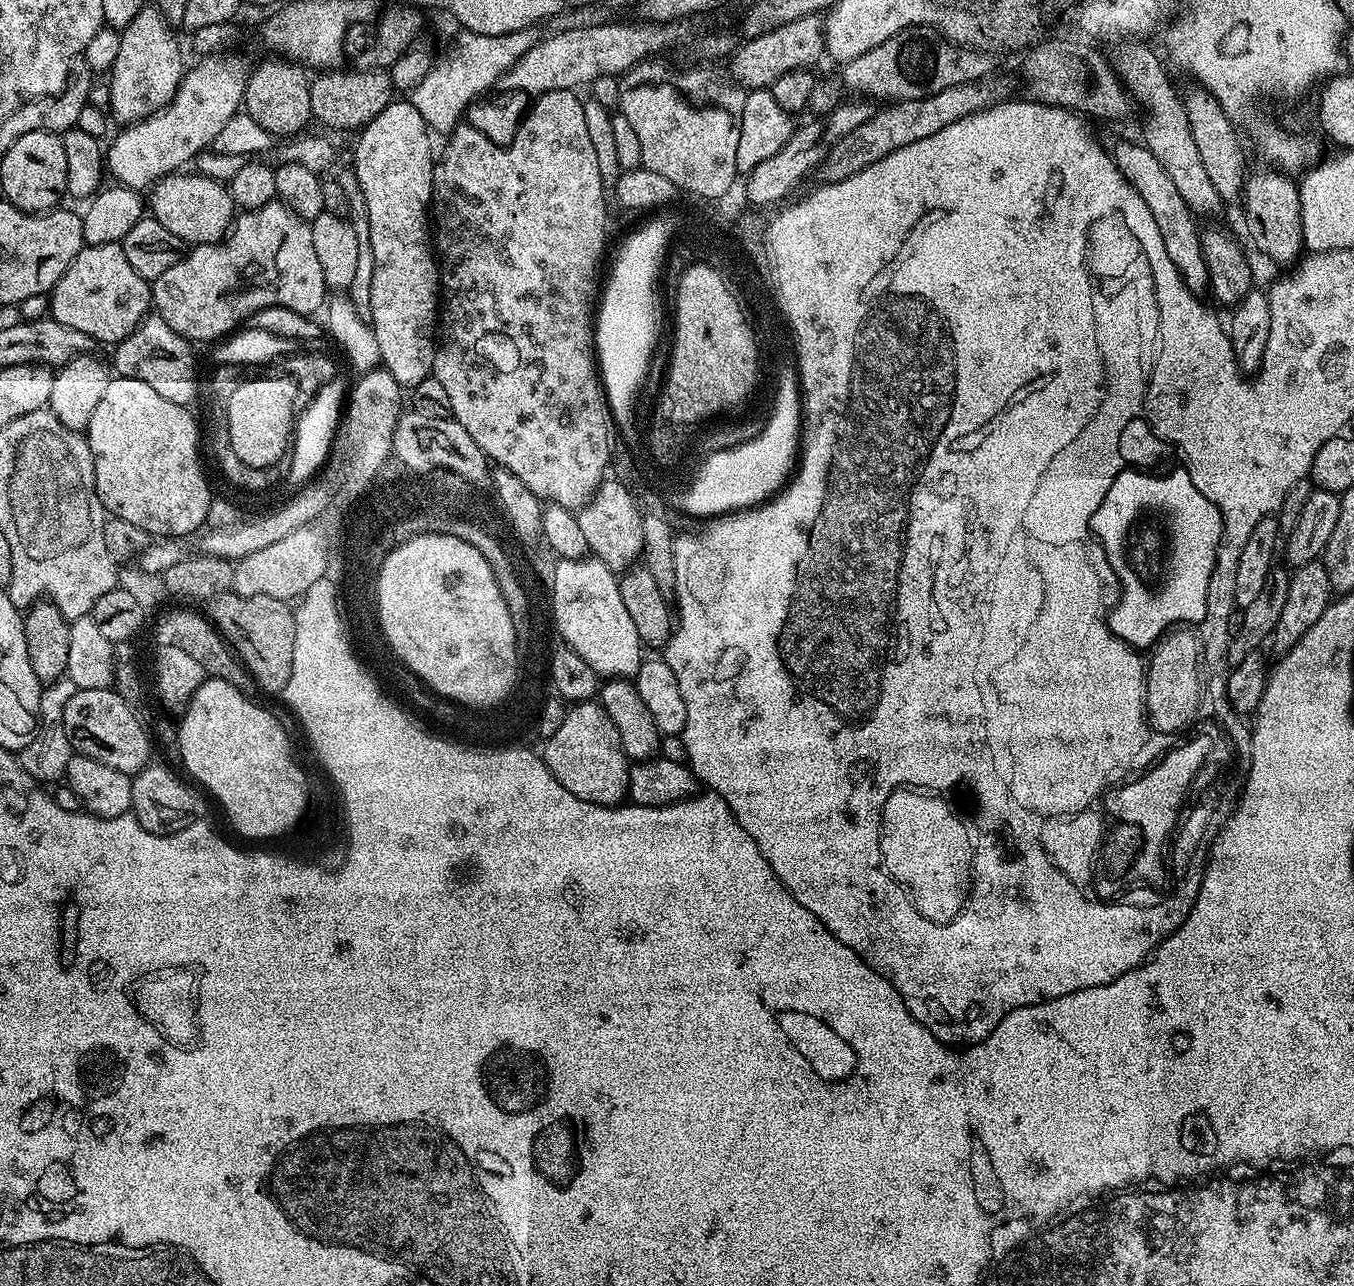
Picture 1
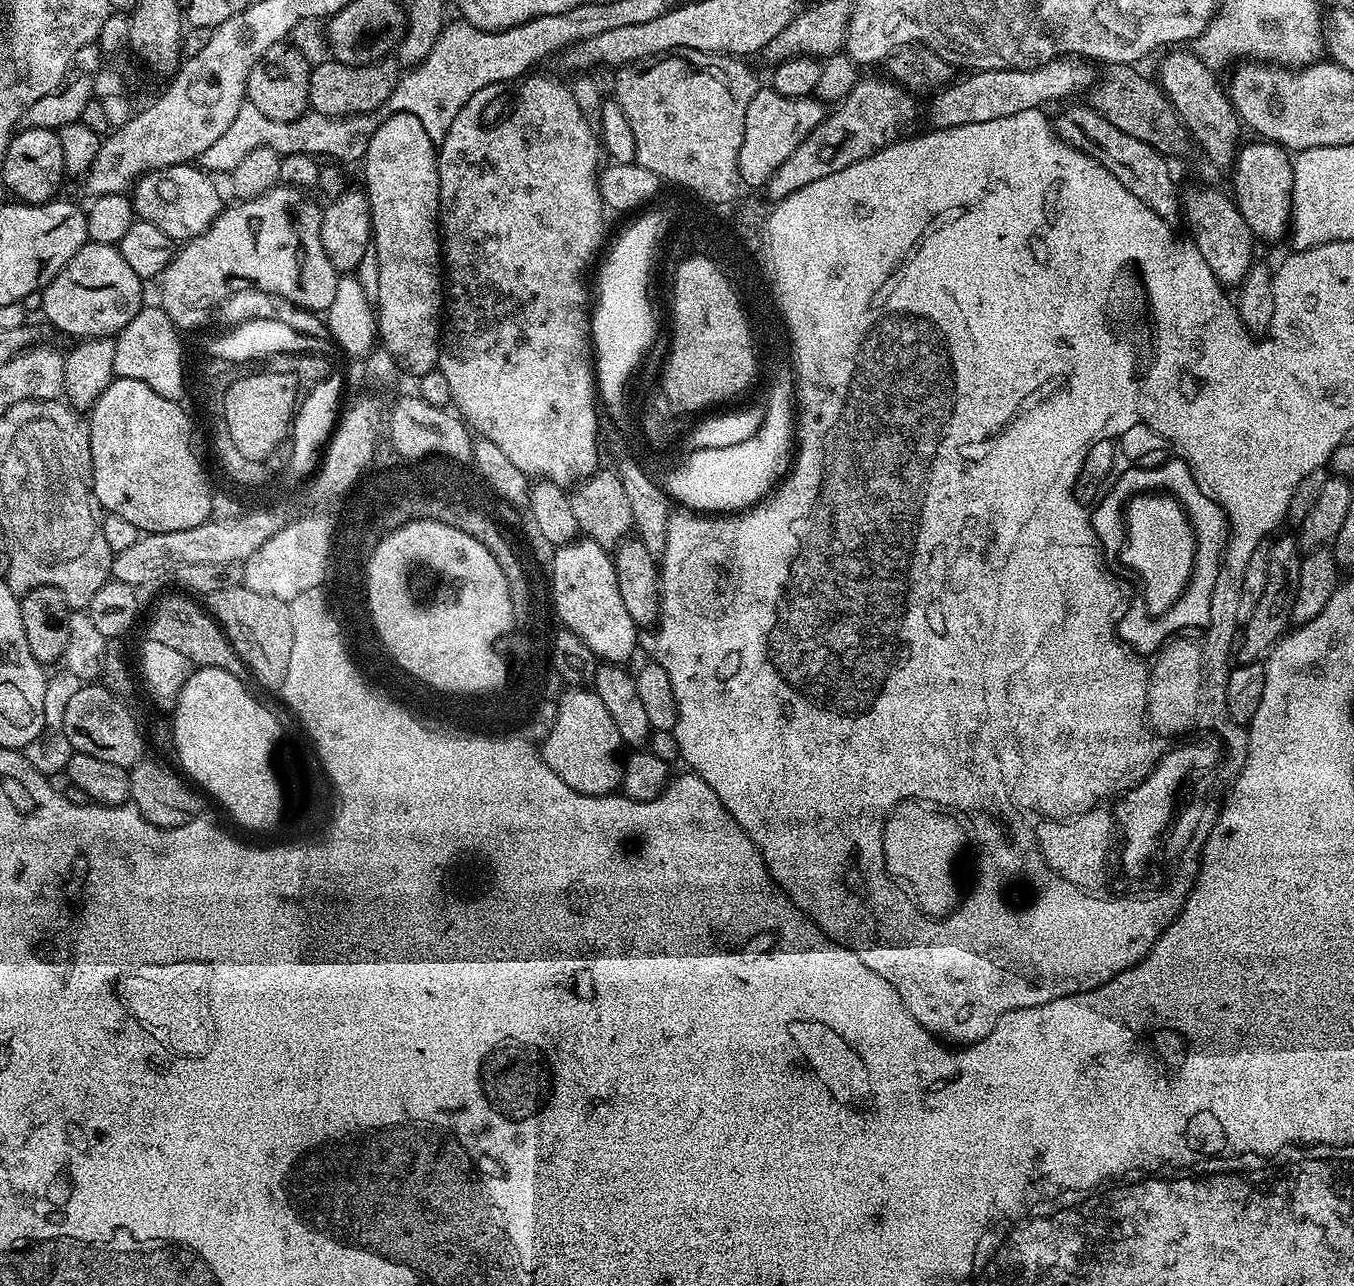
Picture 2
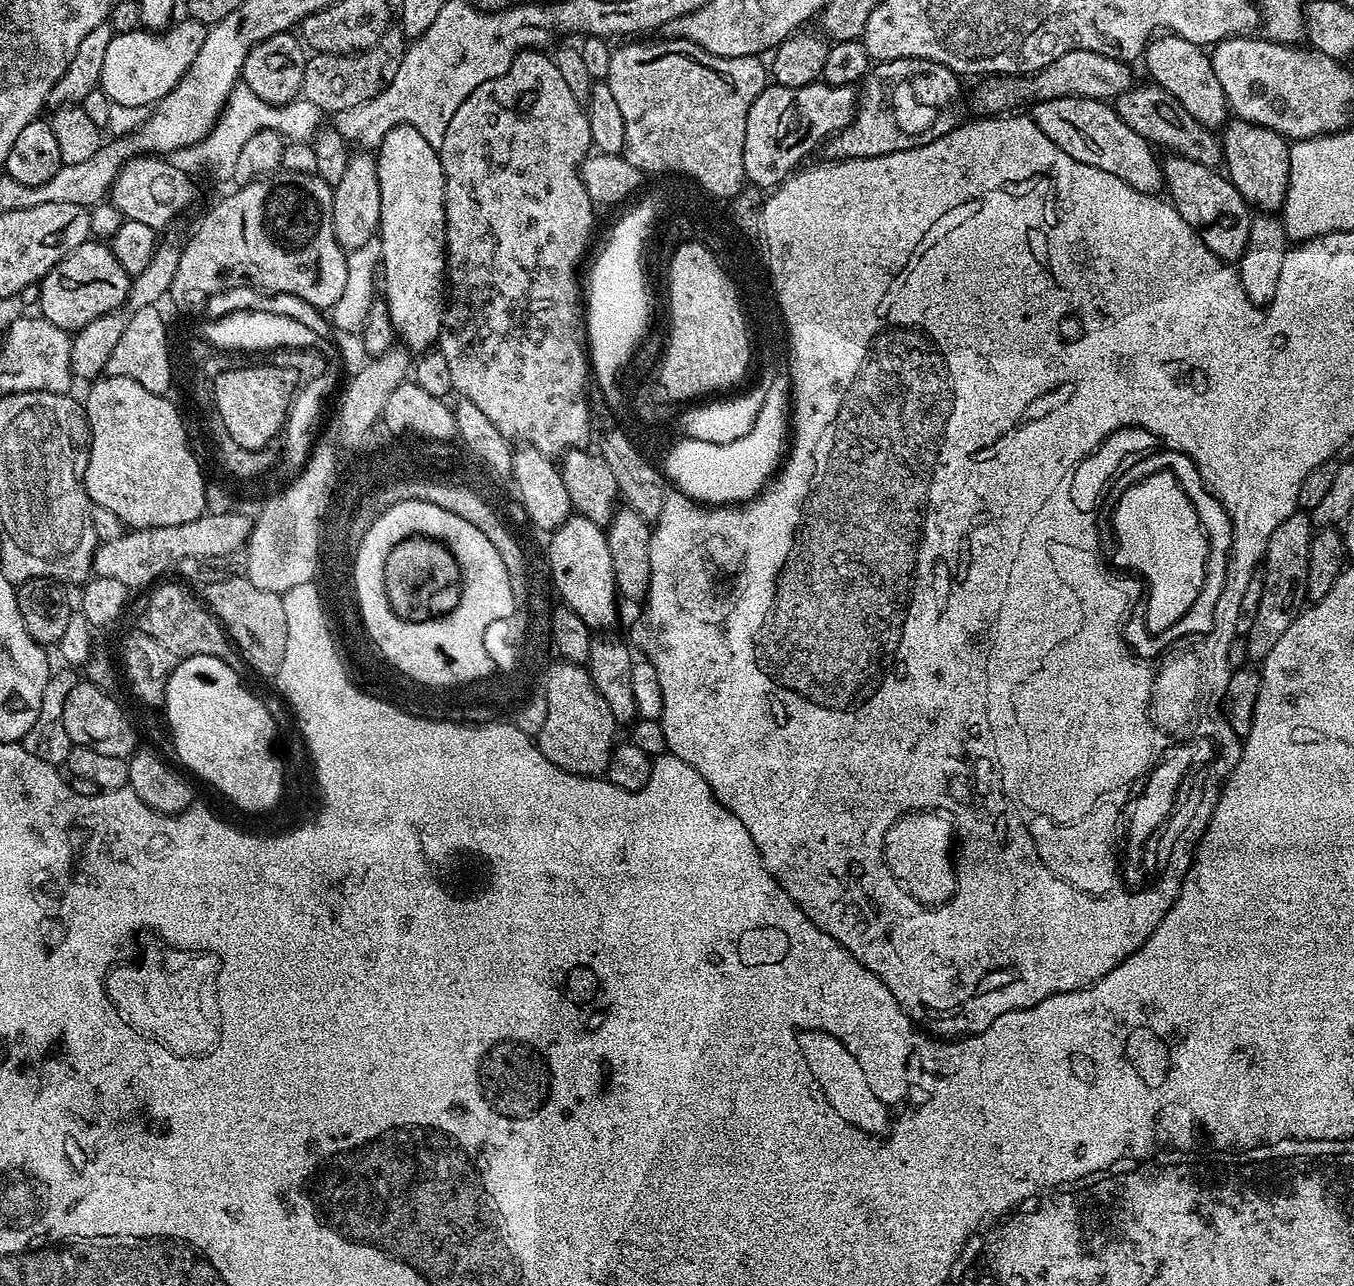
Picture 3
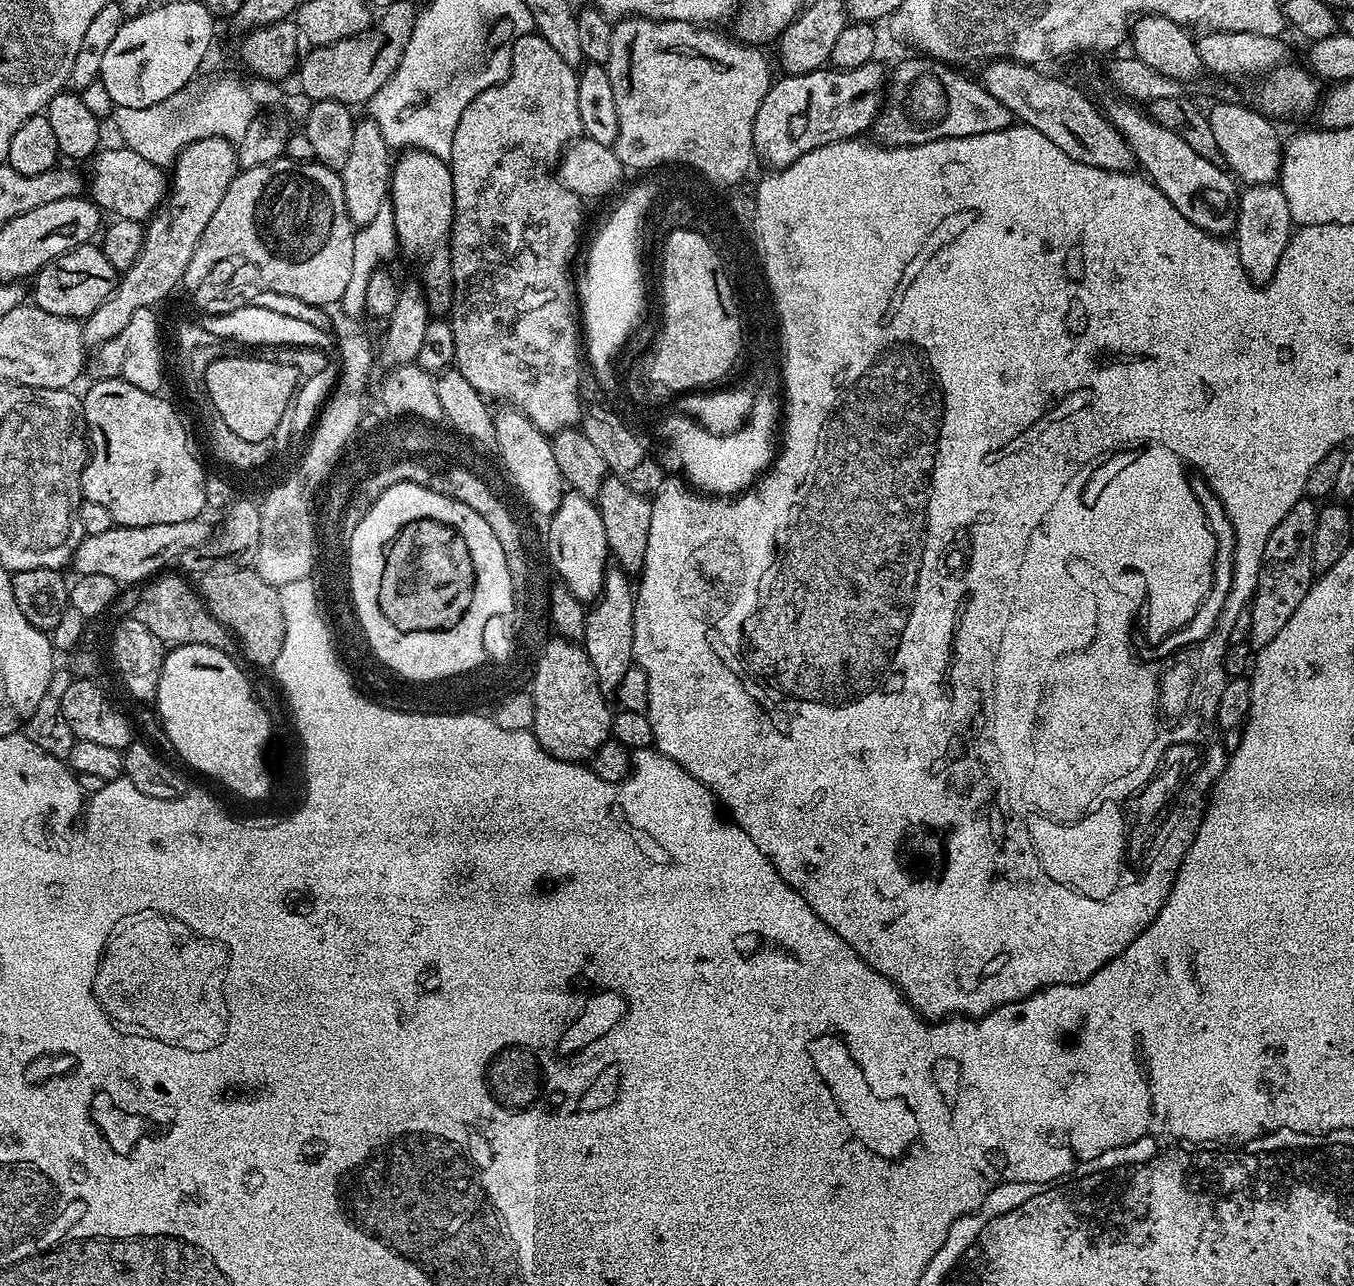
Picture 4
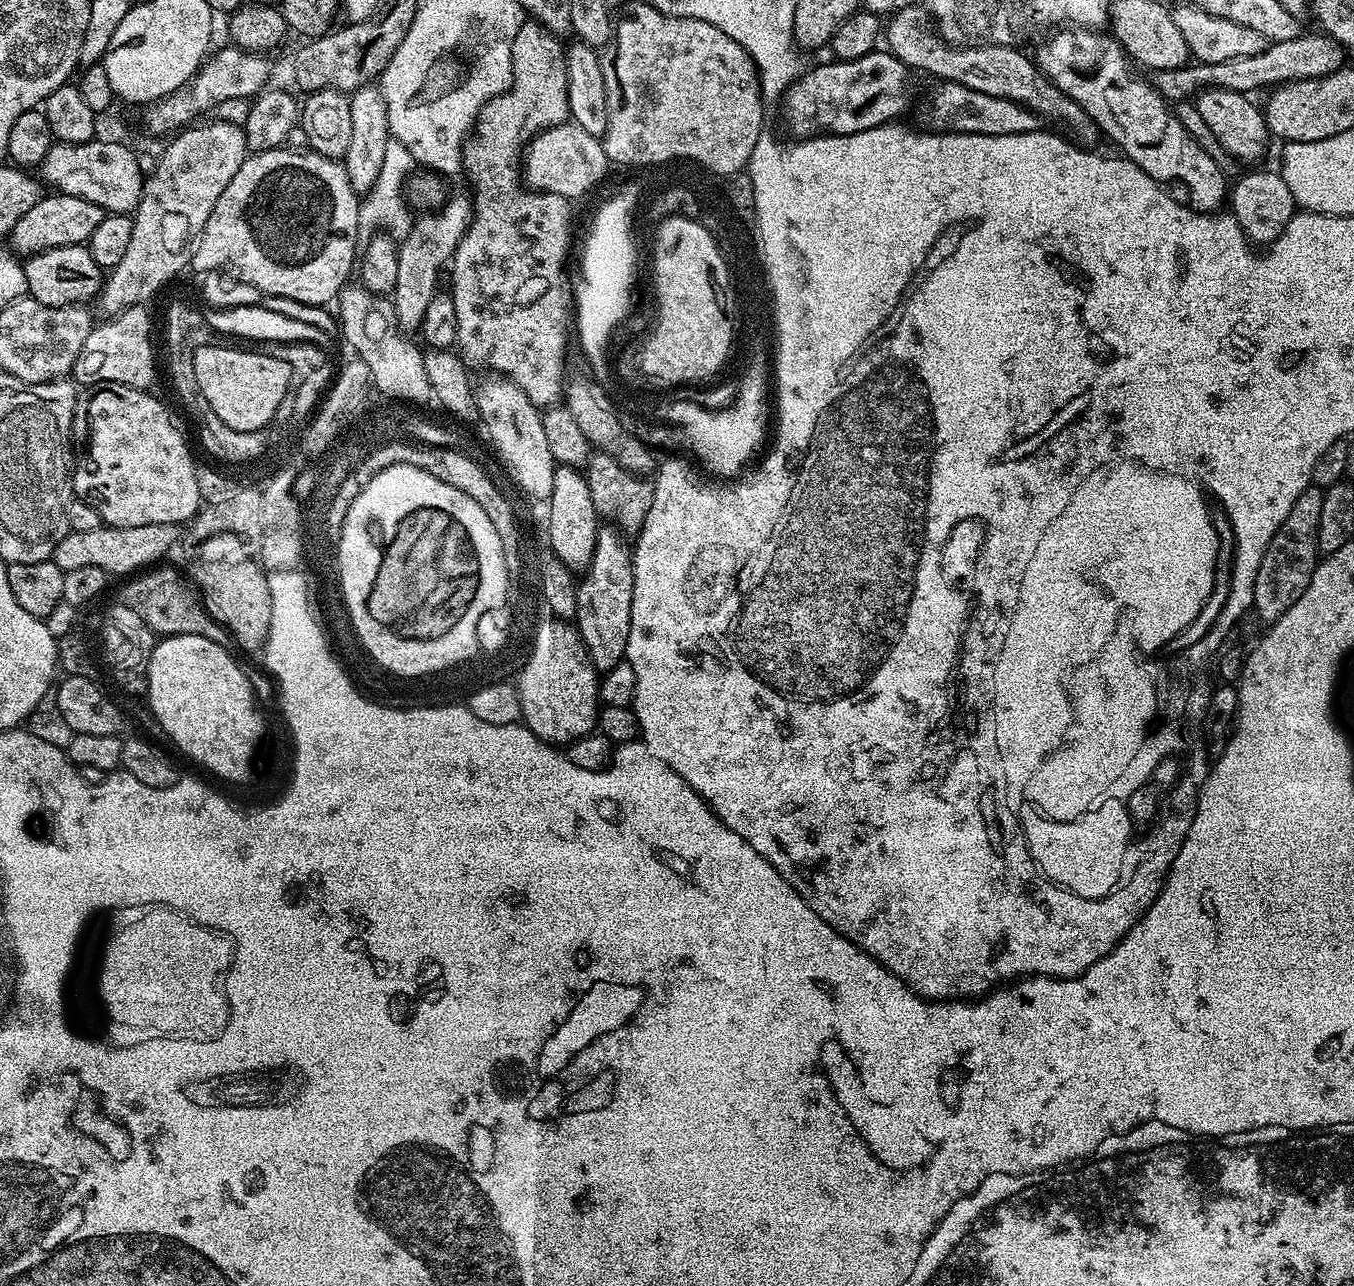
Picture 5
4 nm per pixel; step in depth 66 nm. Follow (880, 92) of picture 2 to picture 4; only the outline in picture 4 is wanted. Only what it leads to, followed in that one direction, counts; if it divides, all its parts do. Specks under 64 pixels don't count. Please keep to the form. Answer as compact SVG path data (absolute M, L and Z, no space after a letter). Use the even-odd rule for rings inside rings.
M924 54L902 61L887 77L886 99L870 129L871 135L876 135L881 145L905 148L1013 127L1012 112L987 92L979 79L972 77L971 80L960 72L963 71Z

